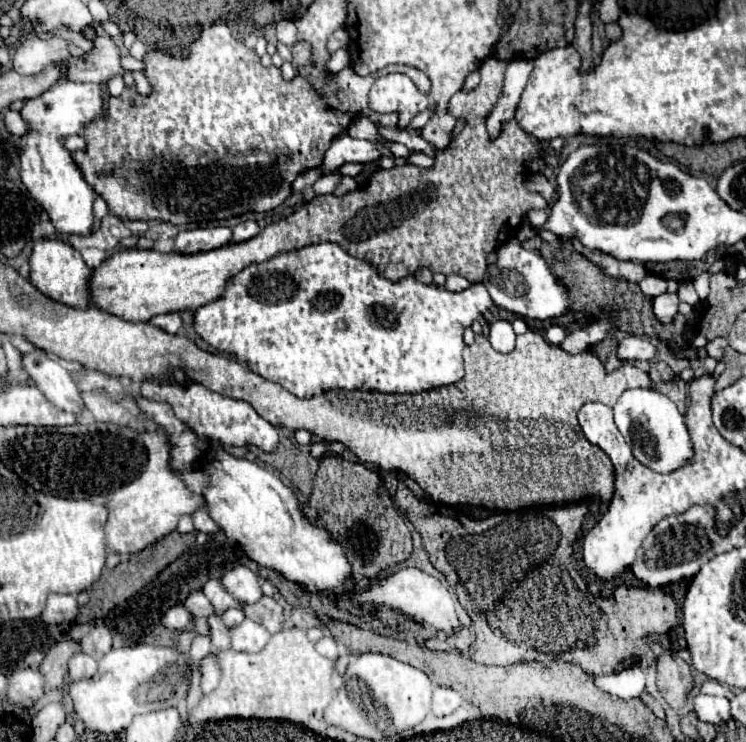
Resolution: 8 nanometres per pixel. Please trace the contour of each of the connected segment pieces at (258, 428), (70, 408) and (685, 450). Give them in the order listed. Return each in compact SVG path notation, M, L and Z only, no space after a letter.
M170 369L168 375L174 379L172 383L156 383L156 381L144 381L142 383L142 395L154 401L164 401L170 403L176 417L182 419L192 431L198 435L204 435L208 439L216 439L222 445L256 445L264 453L272 453L278 447L278 429L262 419L254 407L246 401L236 401L226 395L214 393L206 389L200 383L192 383L182 369Z
M38 351L24 355L22 361L24 369L28 371L36 387L48 397L48 401L52 401L58 409L82 415L84 401L80 389L62 363L52 361L46 353Z
M628 389L614 405L614 421L632 449L632 455L658 473L672 473L692 459L692 441L684 425L684 415L676 405L654 389Z

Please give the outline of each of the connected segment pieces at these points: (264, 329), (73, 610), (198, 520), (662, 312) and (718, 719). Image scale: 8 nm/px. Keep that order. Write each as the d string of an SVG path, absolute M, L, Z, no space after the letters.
M318 243L318 245L304 247L300 251L276 255L274 259L270 259L266 263L248 265L244 271L240 271L228 283L222 299L208 303L194 313L194 327L196 327L196 333L204 341L208 341L214 349L236 355L256 375L282 385L284 389L288 389L296 397L316 397L328 389L346 389L346 391L360 389L360 391L380 391L380 393L422 393L428 389L452 385L464 377L464 365L460 365L460 353L464 349L464 341L462 341L464 329L470 327L474 321L478 321L484 315L484 311L490 309L490 305L492 305L492 299L482 283L474 283L472 287L468 287L462 293L450 293L438 285L424 285L414 275L408 275L400 281L390 281L390 279L378 275L378 269L372 263L348 255L336 243Z
M52 593L46 601L46 609L42 613L42 621L44 623L64 623L64 621L74 621L74 617L78 615L78 601L76 595L60 595L60 593Z
M204 507L196 509L196 513L192 513L192 521L194 521L194 527L196 531L202 531L202 533L218 533L218 525L214 523L214 519L208 515L208 511Z
M662 293L652 299L652 311L660 323L672 323L674 317L678 315L678 303L680 299L676 293L674 295Z
M698 693L694 697L694 711L698 715L698 719L702 721L710 721L710 723L722 723L728 721L730 715L730 701L726 697L708 697Z

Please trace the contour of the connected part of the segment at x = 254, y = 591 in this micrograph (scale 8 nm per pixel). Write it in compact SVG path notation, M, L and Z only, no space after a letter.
M244 565L234 567L222 575L222 587L240 603L256 603L262 597L262 589L258 585L258 577Z

